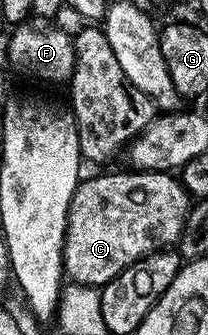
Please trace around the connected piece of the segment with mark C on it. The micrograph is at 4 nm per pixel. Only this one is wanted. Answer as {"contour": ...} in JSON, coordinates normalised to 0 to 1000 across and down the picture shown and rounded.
{"contour":[[[601,507],[553,522],[471,522],[457,534],[399,531],[356,567],[317,651],[317,728],[298,734],[298,806],[341,845],[399,845],[413,857],[486,863],[697,761],[832,740],[851,728],[913,630],[918,585],[894,579],[870,543],[832,519]]]}

